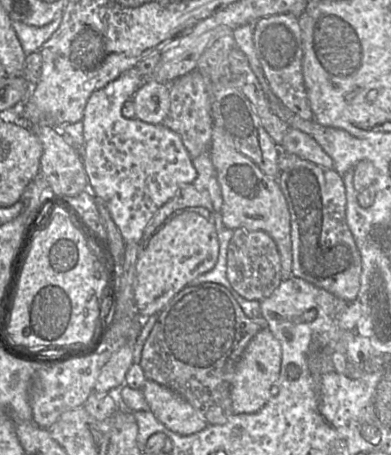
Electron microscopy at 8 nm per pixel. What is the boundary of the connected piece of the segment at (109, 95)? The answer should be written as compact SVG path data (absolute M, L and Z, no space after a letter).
M136 67L130 68L93 92L84 109L81 158L89 190L107 207L126 243L139 243L147 225L179 187L192 184L197 172L180 136L162 124L123 117L123 104L132 99L143 82Z

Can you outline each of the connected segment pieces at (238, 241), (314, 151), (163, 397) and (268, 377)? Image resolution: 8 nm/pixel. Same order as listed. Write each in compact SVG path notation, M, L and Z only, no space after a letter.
M235 229L227 251L227 279L246 300L261 301L270 296L282 280L280 256L274 240L261 230Z
M290 127L279 147L320 167L327 169L334 168L333 159L322 149L317 141L299 129Z
M146 380L142 393L150 411L170 431L182 436L207 427L205 419L179 394L153 380Z
M260 329L229 371L230 395L234 414L258 412L271 398L271 387L281 366L281 345L269 329Z

